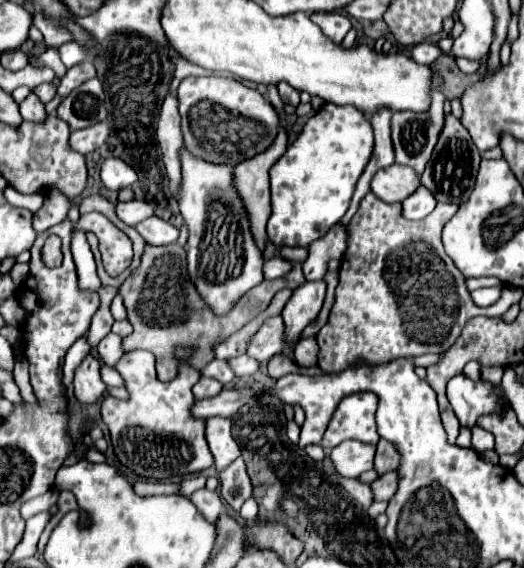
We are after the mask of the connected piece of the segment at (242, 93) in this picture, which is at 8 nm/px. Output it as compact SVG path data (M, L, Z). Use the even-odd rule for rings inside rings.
M184 78L178 86L184 146L192 156L212 164L238 164L264 152L278 134L278 114L258 92L232 78Z

